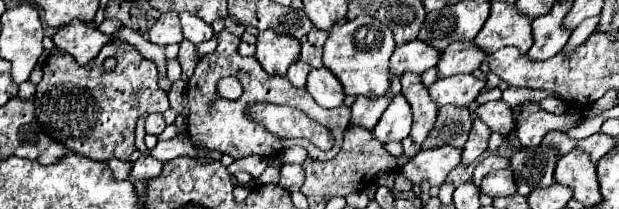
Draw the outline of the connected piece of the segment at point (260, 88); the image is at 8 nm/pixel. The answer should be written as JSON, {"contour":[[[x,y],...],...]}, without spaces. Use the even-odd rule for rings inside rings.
{"contour":[[[223,30],[221,34],[217,34],[219,38],[219,46],[213,54],[207,54],[201,58],[201,62],[197,64],[195,68],[195,74],[191,76],[191,80],[187,82],[187,100],[189,100],[189,120],[187,120],[187,132],[191,136],[191,140],[199,146],[199,148],[205,148],[205,150],[219,150],[223,154],[229,154],[233,158],[245,158],[245,156],[251,156],[251,154],[257,154],[257,156],[263,156],[263,158],[275,158],[283,148],[289,148],[289,146],[303,146],[309,156],[313,160],[331,160],[339,148],[341,148],[341,142],[343,142],[343,134],[349,126],[349,118],[351,118],[351,108],[347,106],[339,106],[339,108],[321,108],[313,98],[311,94],[305,90],[305,88],[295,88],[291,86],[291,82],[287,80],[287,76],[269,76],[261,64],[255,60],[255,58],[247,58],[247,56],[241,56],[237,52],[237,44],[241,42],[239,36],[233,36],[231,32]],[[225,76],[235,76],[241,80],[243,84],[243,94],[239,100],[235,102],[229,102],[229,100],[223,100],[217,96],[215,92],[215,86],[217,86],[217,80],[225,78]],[[253,102],[267,102],[267,104],[287,104],[287,106],[293,106],[293,108],[299,108],[303,110],[307,116],[311,116],[315,122],[327,126],[333,136],[335,136],[335,144],[329,152],[323,152],[319,150],[317,146],[313,146],[311,142],[307,140],[283,140],[283,138],[277,138],[273,136],[263,124],[257,124],[253,118],[249,118],[245,114],[247,106],[253,104]]]}

